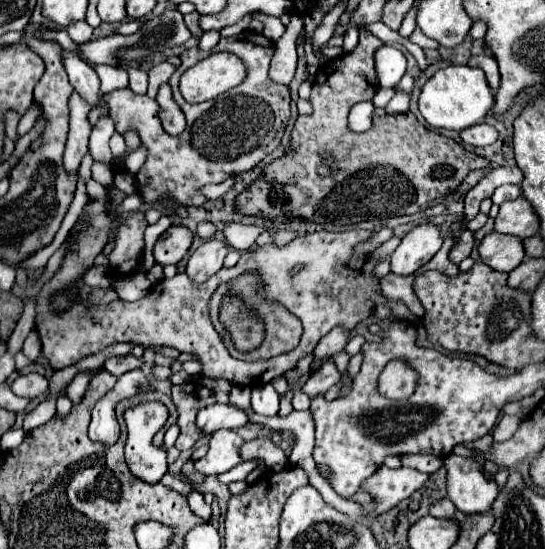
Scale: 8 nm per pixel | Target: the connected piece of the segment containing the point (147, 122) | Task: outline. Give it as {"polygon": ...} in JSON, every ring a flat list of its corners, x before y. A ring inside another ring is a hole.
{"polygon":[[246,30,242,34,222,38,210,52,204,52,198,46,184,50,180,54,182,64,170,78,174,102,180,106,188,122,186,130,180,136,170,136,164,130,160,130,160,106,152,102,148,96,138,96,132,90,114,90,102,96,102,100,108,104,110,116,116,122,116,132,138,132,140,142,148,150,144,170,136,174,136,182,140,194,150,204,154,204,162,194,168,194,184,206,202,206,206,202,206,198,200,194,200,188,204,184,220,184,230,176,252,170,278,148,284,136,284,128,290,118,290,92,286,86,272,82,268,76,268,66,274,54,274,42,270,42,266,36,258,32],[218,50,228,50,242,58,242,62,248,68,248,78,228,94,228,100,188,104,178,90,178,80,182,72,186,72,198,60,206,58,210,52]]}

